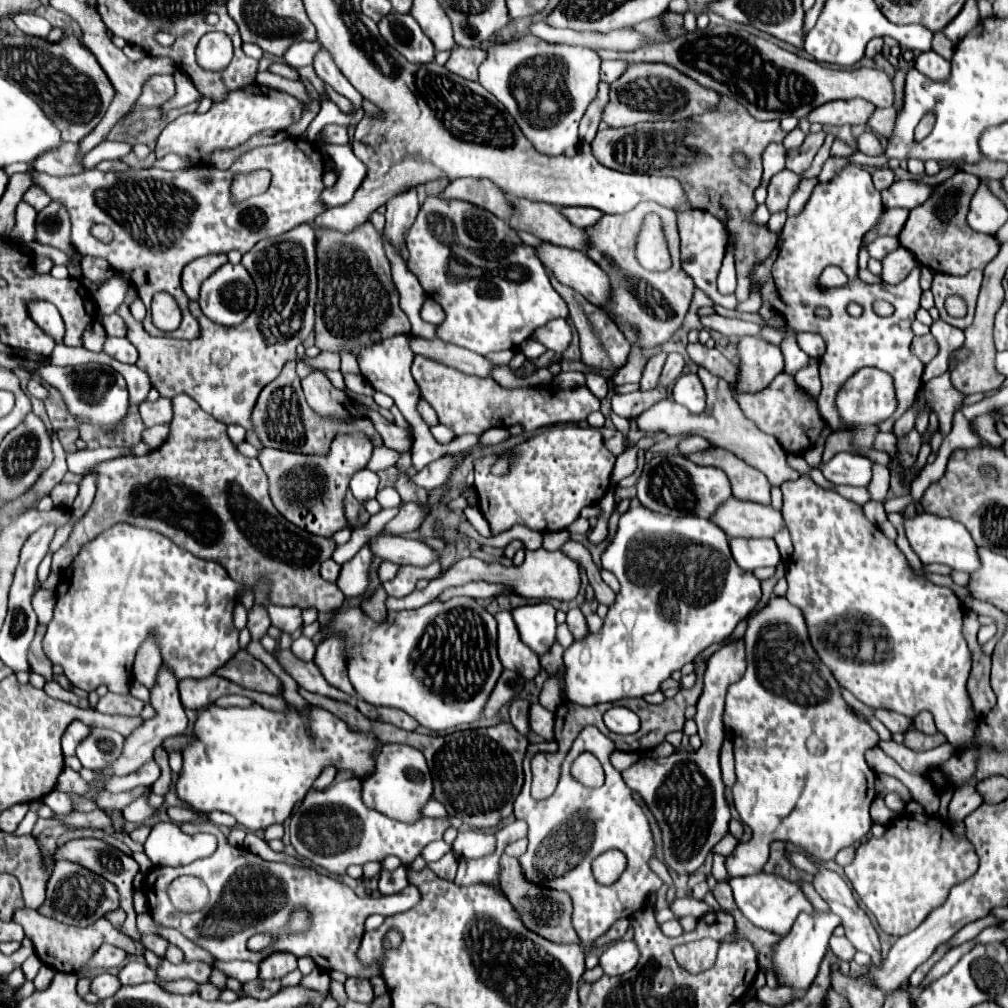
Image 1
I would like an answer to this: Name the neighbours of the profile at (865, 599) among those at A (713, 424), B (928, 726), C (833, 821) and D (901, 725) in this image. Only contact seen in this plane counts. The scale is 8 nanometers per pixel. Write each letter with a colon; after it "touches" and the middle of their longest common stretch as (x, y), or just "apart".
A: touches (790, 480)
B: touches (932, 717)
C: touches (812, 645)
D: touches (895, 712)

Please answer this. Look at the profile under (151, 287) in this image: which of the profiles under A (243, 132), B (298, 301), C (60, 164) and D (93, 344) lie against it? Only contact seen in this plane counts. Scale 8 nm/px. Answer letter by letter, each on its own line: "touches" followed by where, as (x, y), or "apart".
A: touches (200, 165)
B: touches (173, 337)
C: touches (57, 175)
D: apart

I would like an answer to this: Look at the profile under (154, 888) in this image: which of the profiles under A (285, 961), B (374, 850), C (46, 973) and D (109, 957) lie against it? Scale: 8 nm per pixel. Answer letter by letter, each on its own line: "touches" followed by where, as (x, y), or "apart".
A: touches (278, 950)
B: touches (323, 871)
C: apart
D: apart

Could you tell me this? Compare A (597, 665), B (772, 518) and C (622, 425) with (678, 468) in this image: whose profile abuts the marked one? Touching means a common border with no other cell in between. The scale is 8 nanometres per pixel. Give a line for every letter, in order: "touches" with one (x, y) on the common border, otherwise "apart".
A: touches (670, 514)
B: touches (719, 505)
C: apart

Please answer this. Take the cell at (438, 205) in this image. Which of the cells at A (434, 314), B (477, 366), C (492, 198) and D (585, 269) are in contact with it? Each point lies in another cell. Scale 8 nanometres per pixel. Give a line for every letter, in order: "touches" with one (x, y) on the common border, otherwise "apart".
A: touches (440, 307)
B: touches (459, 345)
C: touches (472, 204)
D: touches (540, 262)

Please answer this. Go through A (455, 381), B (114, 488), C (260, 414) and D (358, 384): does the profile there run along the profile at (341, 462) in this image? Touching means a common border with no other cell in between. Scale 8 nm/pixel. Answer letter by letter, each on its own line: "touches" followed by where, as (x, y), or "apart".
A: apart
B: touches (278, 508)
C: touches (329, 447)
D: apart

